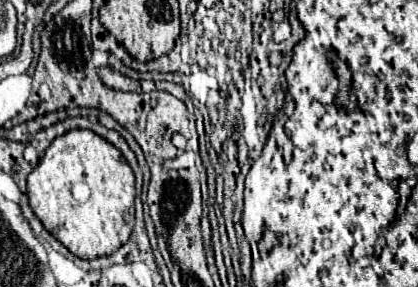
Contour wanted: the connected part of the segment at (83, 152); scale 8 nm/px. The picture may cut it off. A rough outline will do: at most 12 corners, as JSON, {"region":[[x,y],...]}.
{"region":[[75,129],[47,147],[27,197],[79,259],[135,221],[121,151]]}

